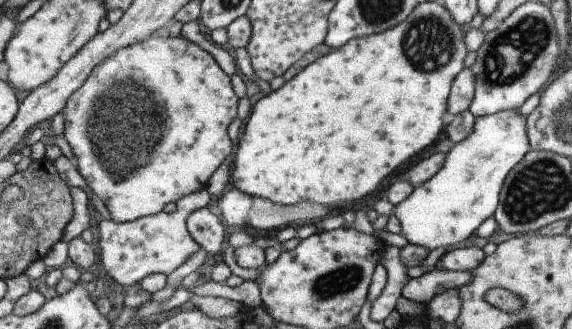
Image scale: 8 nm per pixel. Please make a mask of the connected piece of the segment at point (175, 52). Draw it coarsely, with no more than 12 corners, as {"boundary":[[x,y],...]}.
{"boundary":[[183,36],[97,65],[62,111],[115,222],[206,189],[230,75]]}

